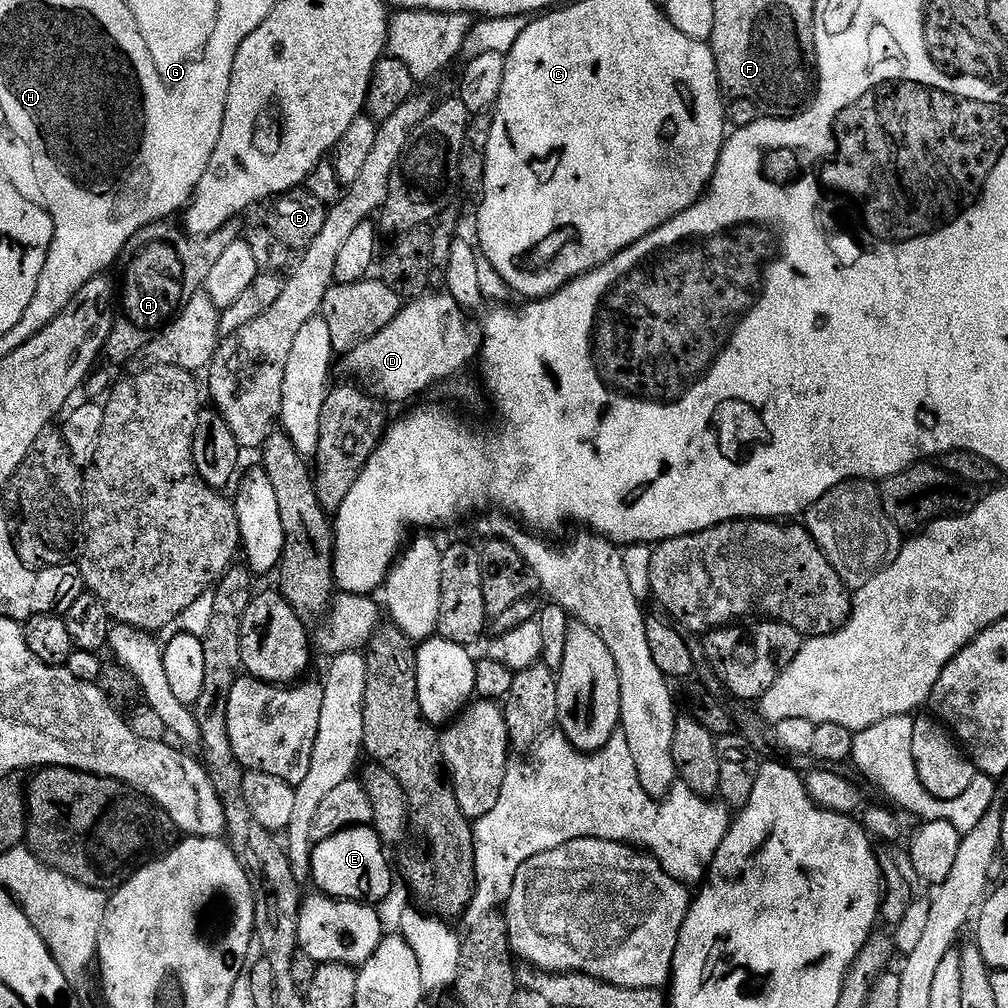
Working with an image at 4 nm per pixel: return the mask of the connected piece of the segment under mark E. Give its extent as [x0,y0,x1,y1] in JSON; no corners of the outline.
[310,826,394,906]

